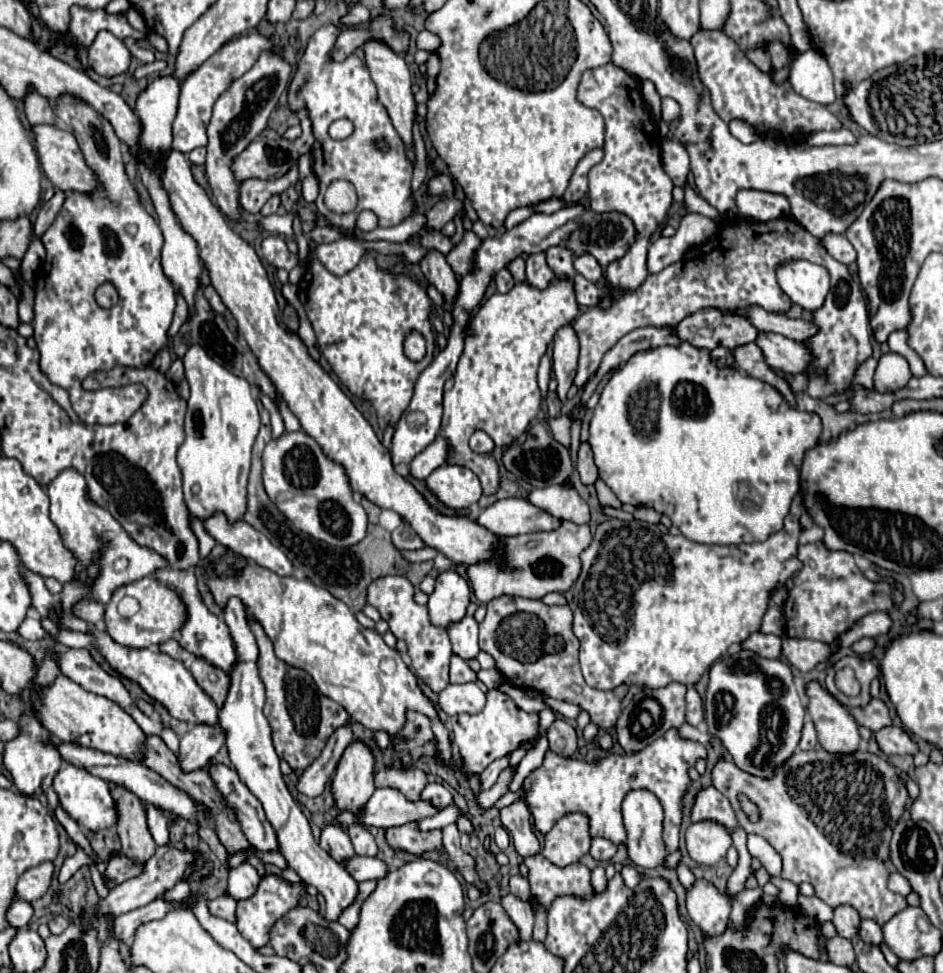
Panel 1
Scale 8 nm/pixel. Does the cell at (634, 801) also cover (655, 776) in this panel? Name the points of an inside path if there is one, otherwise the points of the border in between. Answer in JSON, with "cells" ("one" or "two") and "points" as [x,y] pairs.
{"cells":"two","points":[[625,843],[627,841],[627,833],[622,817],[621,806],[623,798],[631,790],[647,789],[657,796],[664,810],[662,835],[668,853]]}

